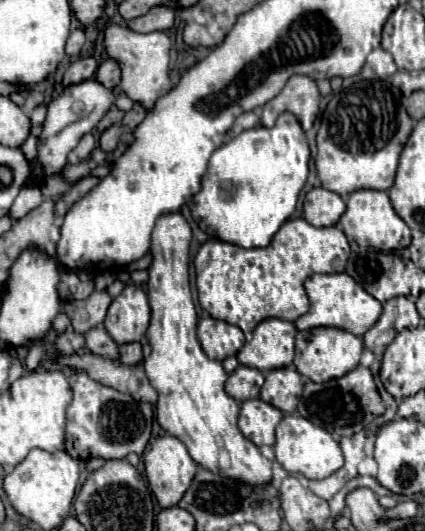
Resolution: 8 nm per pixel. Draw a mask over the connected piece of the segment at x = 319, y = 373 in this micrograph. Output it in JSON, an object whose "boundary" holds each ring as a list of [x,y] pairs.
{"boundary":[[[316,327],[308,331],[298,331],[296,335],[296,357],[294,367],[300,375],[308,377],[314,383],[324,383],[330,379],[338,379],[352,371],[362,355],[362,339],[336,327]]]}

